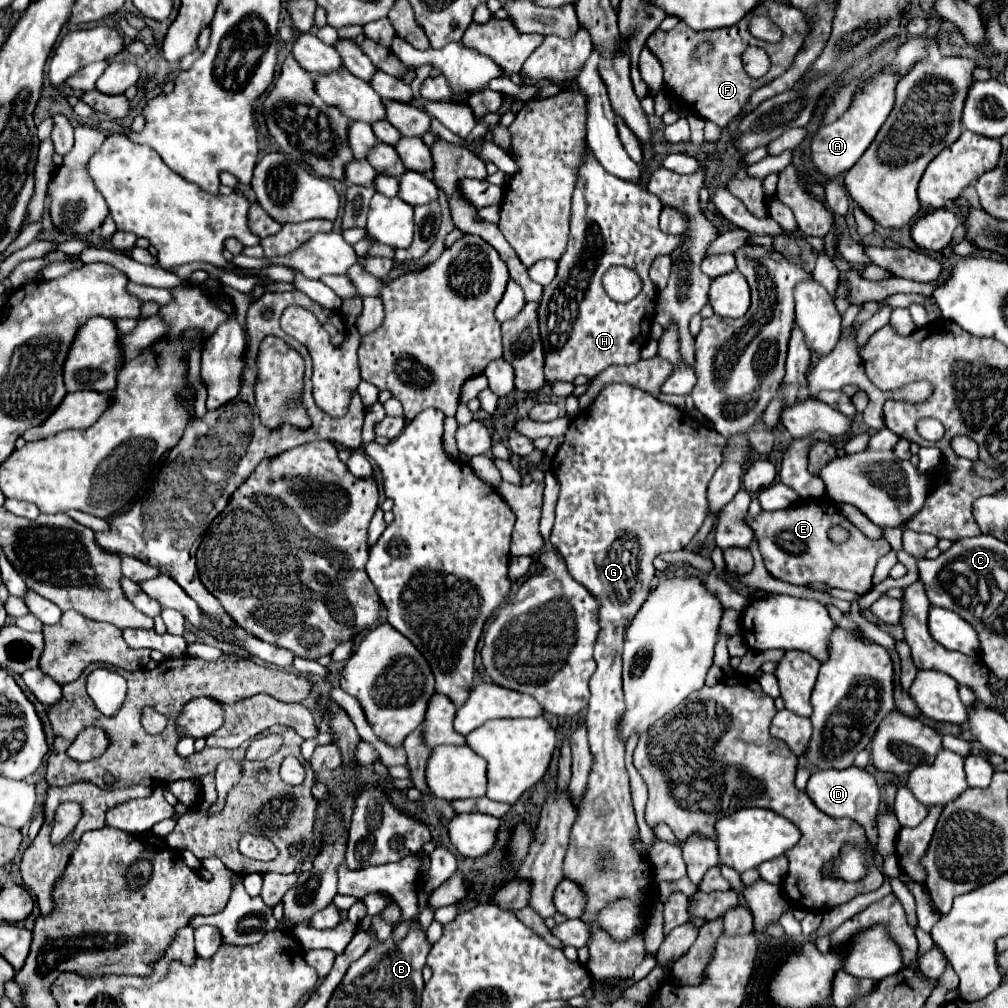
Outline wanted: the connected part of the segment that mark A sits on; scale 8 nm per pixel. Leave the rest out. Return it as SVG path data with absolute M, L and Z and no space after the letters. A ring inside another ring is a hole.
M878 74L872 80L872 84L860 96L856 96L856 100L850 104L850 108L844 112L842 118L838 118L830 126L820 128L812 136L812 162L818 168L818 172L822 172L826 178L838 178L858 162L858 158L874 140L880 126L886 122L894 106L894 92L896 92L896 76Z

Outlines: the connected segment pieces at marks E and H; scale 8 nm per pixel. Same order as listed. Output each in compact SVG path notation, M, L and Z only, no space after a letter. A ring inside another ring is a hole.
M826 496L794 504L780 512L762 510L756 518L748 514L746 524L750 524L750 528L758 538L758 550L762 554L766 570L774 578L796 586L810 586L814 582L822 582L832 588L850 590L862 596L872 588L872 574L878 558L882 558L892 550L886 538L880 538L880 540L866 538ZM834 524L840 524L850 530L848 542L844 544L830 542L828 528Z
M586 148L582 166L576 172L576 188L572 196L572 224L570 224L572 232L568 240L568 250L558 262L558 274L554 282L544 288L542 304L540 304L540 336L546 350L544 372L548 382L552 380L572 382L580 374L592 380L612 364L630 366L640 360L640 350L650 336L652 312L658 296L652 280L648 278L648 268L658 254L670 254L674 248L680 246L680 240L682 240L682 236L666 234L660 230L658 226L660 210L662 210L662 202L656 196L652 196L648 190L644 190L638 184L620 180L604 172L604 168L600 168L600 162L592 156L592 150ZM614 264L632 268L642 278L642 284L644 284L640 294L626 304L614 302L602 286L604 272Z

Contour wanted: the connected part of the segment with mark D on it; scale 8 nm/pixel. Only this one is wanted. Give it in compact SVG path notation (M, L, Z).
M850 766L848 770L818 770L810 776L806 794L812 798L812 802L828 816L842 818L848 816L850 820L856 820L866 828L866 835L870 842L877 842L877 830L875 828L878 804L880 801L880 786L876 784L874 776L868 770L860 770L856 766Z

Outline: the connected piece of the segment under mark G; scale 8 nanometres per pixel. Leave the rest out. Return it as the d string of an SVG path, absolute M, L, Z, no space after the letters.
M628 384L606 386L594 404L580 412L568 426L564 442L552 458L552 472L560 482L560 498L556 504L556 520L550 542L564 556L570 574L584 584L596 598L600 598L600 634L594 646L594 660L598 664L590 680L590 706L586 712L586 732L594 764L588 778L588 796L580 806L572 826L570 846L564 858L564 878L574 880L588 894L588 904L582 920L594 920L596 912L610 900L644 898L650 902L654 896L650 864L634 850L632 842L638 832L636 816L630 798L628 772L624 768L624 738L620 736L620 720L624 716L622 692L622 656L624 624L634 618L650 592L650 580L656 576L652 560L660 552L674 552L686 544L700 530L708 516L706 490L716 468L722 464L722 450L726 438L714 428L694 420L688 412L664 404L654 396L632 388Z

